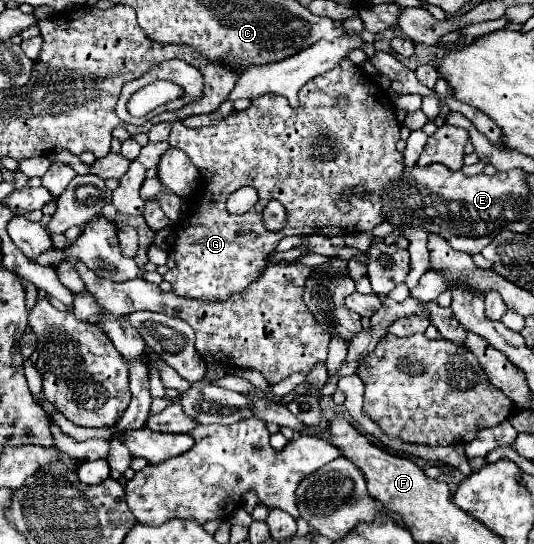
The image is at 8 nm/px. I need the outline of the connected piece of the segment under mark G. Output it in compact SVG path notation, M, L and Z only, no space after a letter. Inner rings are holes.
M349 59L341 61L341 65L335 65L331 71L327 71L327 73L323 73L323 75L317 75L317 77L313 77L311 81L307 81L307 83L301 87L301 91L299 91L299 107L291 107L289 101L287 101L287 97L265 95L265 97L259 97L259 99L251 101L251 107L249 107L249 109L245 109L245 111L233 111L233 113L229 113L227 117L223 117L219 123L213 123L213 125L205 125L205 127L191 129L191 127L185 127L181 119L175 121L173 127L171 127L169 145L171 145L171 147L177 147L177 149L181 149L181 151L185 151L187 157L193 161L193 165L197 165L201 185L203 185L203 193L199 193L199 199L191 199L191 203L185 207L185 217L181 217L183 221L181 221L181 225L177 225L177 229L175 229L175 239L173 239L171 247L167 249L167 253L175 257L177 267L175 267L173 271L167 271L167 273L163 275L163 279L169 281L169 283L171 283L171 291L177 293L177 295L181 295L181 297L203 299L203 301L221 301L221 299L229 299L233 293L241 293L247 285L251 285L253 281L257 281L257 277L261 277L263 271L267 269L267 263L269 263L271 255L275 253L277 243L279 243L283 237L287 237L287 235L313 235L313 233L317 233L317 235L333 237L333 235L343 235L343 233L351 233L351 231L355 231L355 233L357 233L357 231L371 231L375 225L379 225L379 223L383 221L383 215L381 215L381 207L383 207L383 203L381 203L381 201L383 201L383 199L381 199L381 195L383 195L383 185L387 185L393 177L399 177L399 175L403 173L403 169L405 169L405 165L403 165L403 153L399 153L397 147L395 147L397 141L399 141L399 121L395 119L395 105L393 105L393 101L391 101L391 105L389 105L387 93L381 89L381 95L379 95L379 85L377 85L375 81L371 83L369 77L361 71L361 67L353 65ZM359 183L365 185L367 193L365 193L365 195L355 195L355 197L349 195L347 201L349 201L351 211L347 211L347 213L339 211L339 207L335 205L335 201L341 197L341 193L343 193L345 189L351 189L351 187L355 187L355 185L359 185ZM245 185L251 185L251 187L257 189L259 201L257 201L255 207L253 207L251 211L247 211L245 215L229 215L227 209L223 207L225 201L229 199L229 195L231 195L233 191L237 191L237 189L241 189L241 187L245 187ZM273 199L279 201L279 203L285 207L285 215L287 215L285 227L283 227L281 231L275 231L275 233L267 231L265 225L255 223L255 221L261 221L263 209L265 209L267 203L273 201Z

